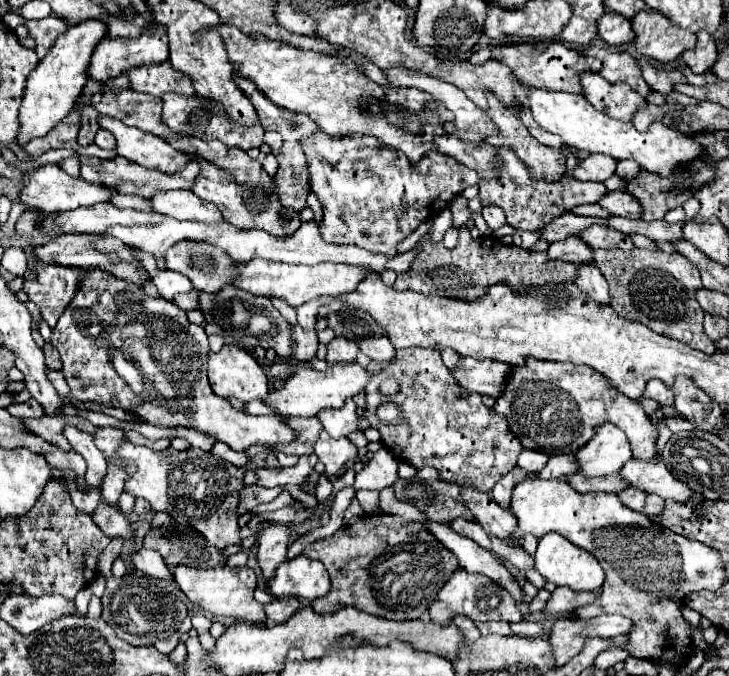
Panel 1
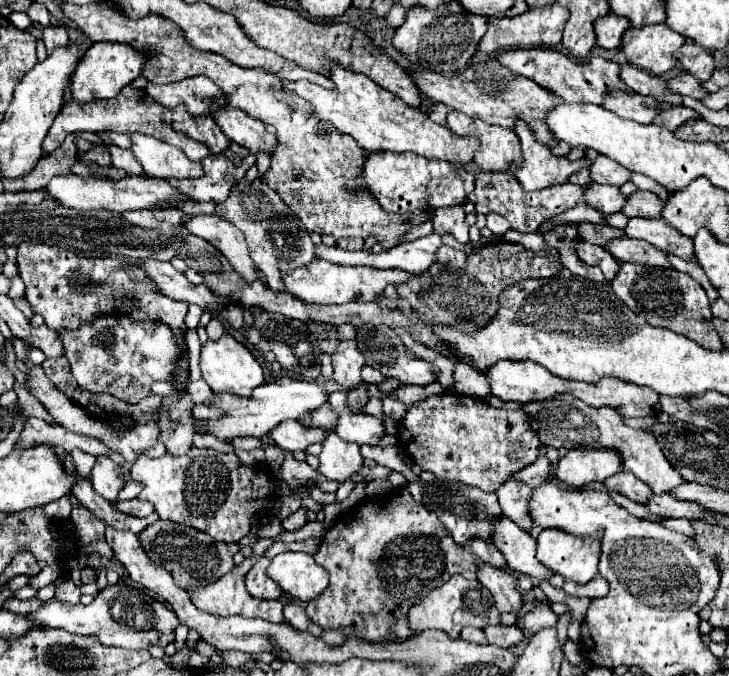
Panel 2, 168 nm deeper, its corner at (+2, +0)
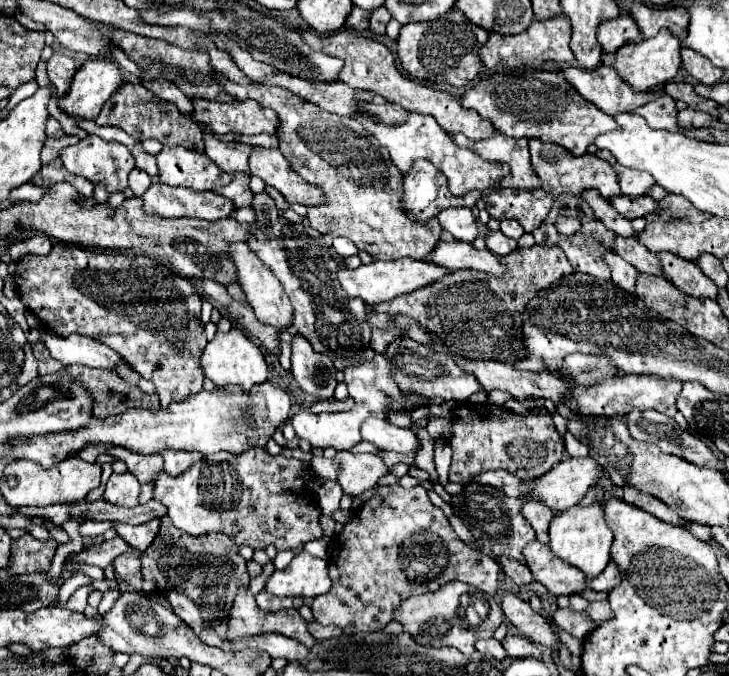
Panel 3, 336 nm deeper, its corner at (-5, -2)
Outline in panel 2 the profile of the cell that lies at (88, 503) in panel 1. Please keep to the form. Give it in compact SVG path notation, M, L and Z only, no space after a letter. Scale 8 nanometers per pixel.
M81 504L71 510L71 522L77 530L79 542L83 544L83 552L99 552L107 558L113 556L109 544L105 542L105 524L99 518L93 518L89 510L85 510Z

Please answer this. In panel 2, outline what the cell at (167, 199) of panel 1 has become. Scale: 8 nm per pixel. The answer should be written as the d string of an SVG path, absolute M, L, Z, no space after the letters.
M197 214L197 216L189 216L187 220L183 220L183 226L191 234L211 242L217 250L221 250L221 254L229 260L229 264L247 282L257 280L255 262L251 260L251 256L247 252L245 236L231 222L219 218L217 214Z

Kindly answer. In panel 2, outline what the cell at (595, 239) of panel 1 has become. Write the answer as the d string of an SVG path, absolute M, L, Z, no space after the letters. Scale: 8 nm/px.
M613 238L609 244L605 244L605 250L613 254L617 260L633 262L633 264L643 264L643 266L667 266L667 256L665 252L657 250L653 244L645 240L633 240L633 238Z

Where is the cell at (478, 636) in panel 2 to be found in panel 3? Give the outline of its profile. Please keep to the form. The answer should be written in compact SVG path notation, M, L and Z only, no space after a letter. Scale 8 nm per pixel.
M494 638L478 640L478 642L476 642L476 650L482 652L482 654L488 654L488 656L492 656L492 658L498 658L498 660L504 660L504 658L508 656L506 650L502 648L502 644L500 644L498 640L494 640Z

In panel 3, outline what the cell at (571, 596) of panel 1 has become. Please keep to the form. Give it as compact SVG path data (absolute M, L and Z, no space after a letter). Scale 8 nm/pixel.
M610 562L606 568L604 568L604 572L600 572L598 576L590 576L588 578L588 588L592 588L592 590L606 590L606 592L610 592L614 586L618 586L620 584L620 570L616 568L616 564L614 562Z

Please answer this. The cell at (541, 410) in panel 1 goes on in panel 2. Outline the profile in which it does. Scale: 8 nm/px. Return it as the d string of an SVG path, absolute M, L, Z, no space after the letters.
M557 394L545 402L527 402L521 406L521 410L529 416L529 426L533 432L539 434L541 444L553 446L553 448L615 448L623 456L623 470L633 472L639 480L647 482L655 494L665 494L683 484L683 478L677 474L677 470L667 462L663 456L655 434L649 430L637 430L629 428L621 416L619 410L613 410L609 406L593 408L579 398L573 398L571 394Z

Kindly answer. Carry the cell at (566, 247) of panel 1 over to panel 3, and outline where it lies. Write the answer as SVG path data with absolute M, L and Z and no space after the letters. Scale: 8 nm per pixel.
M610 252L610 254L606 254L604 256L604 260L608 262L608 266L610 266L610 270L612 270L612 280L614 280L614 284L616 286L620 286L620 288L624 288L626 292L632 292L634 294L634 284L636 284L636 280L638 280L638 270L632 266L632 264L628 264L626 260L622 260L616 252Z

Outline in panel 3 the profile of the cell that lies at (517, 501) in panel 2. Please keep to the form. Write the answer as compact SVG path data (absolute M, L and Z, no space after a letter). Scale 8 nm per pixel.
M526 500L524 508L522 508L522 514L532 524L532 528L536 530L538 542L548 544L548 526L550 526L550 520L552 520L554 512L548 506L544 506L542 502Z

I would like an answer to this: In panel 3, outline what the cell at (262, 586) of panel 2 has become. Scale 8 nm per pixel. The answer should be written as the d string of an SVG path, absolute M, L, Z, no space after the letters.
M262 590L256 596L256 604L264 612L278 612L278 610L288 610L288 608L300 608L304 600L302 598L276 598L276 596L270 596L266 590Z

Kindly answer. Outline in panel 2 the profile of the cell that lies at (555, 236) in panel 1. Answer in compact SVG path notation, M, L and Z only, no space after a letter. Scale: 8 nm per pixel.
M579 224L577 232L579 232L579 240L597 244L597 246L605 246L611 238L625 236L625 232L621 228L613 228L607 224Z

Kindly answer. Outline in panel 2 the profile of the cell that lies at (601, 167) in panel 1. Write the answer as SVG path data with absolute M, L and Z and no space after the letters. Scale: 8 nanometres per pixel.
M597 156L593 166L591 166L591 180L597 184L611 184L611 186L621 186L629 180L629 170L625 170L621 164L613 162L611 158Z

